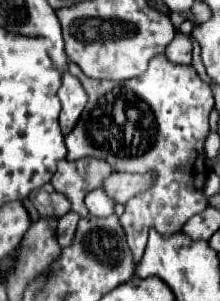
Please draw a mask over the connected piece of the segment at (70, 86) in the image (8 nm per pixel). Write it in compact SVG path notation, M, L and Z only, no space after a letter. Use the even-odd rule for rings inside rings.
M63 72L63 84L61 84L57 96L61 100L59 124L61 124L63 134L69 134L87 104L87 94L75 76L71 76L69 72Z

